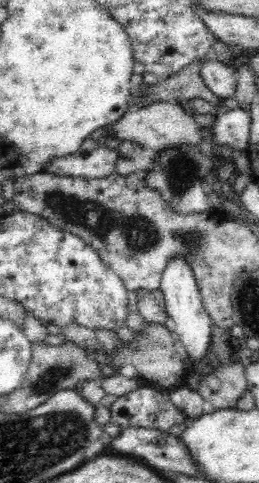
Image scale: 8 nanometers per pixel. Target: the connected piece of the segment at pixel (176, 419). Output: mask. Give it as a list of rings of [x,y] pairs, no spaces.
[[[140,386],[131,393],[119,396],[109,407],[110,423],[122,428],[151,428],[168,431],[173,426],[190,423],[184,414],[168,398],[167,394],[149,386]]]

